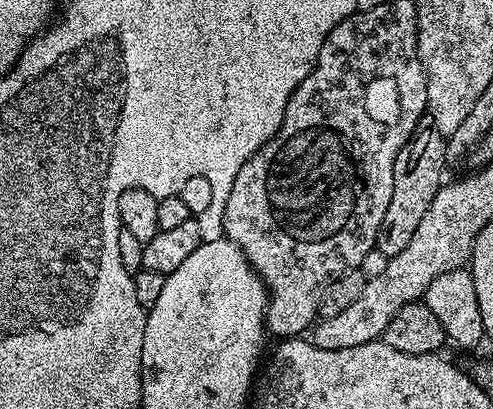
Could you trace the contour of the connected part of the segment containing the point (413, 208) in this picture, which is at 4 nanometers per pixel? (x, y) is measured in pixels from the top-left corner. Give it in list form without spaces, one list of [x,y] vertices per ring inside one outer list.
[[[435,129],[424,130],[417,130],[394,161],[394,193],[390,197],[390,206],[386,208],[386,213],[382,217],[375,245],[375,250],[386,253],[389,257],[402,253],[402,249],[410,245],[418,224],[422,217],[426,217],[426,209],[430,209],[445,178],[443,177],[444,167],[446,168],[445,136]]]

